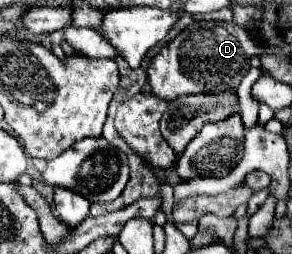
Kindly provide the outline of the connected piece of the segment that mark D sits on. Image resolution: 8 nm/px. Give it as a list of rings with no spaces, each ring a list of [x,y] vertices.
[[[195,22],[185,28],[173,42],[161,48],[151,60],[147,74],[155,96],[163,100],[177,100],[187,94],[219,94],[239,86],[249,70],[249,60],[263,54],[263,46],[255,44],[235,22]]]

